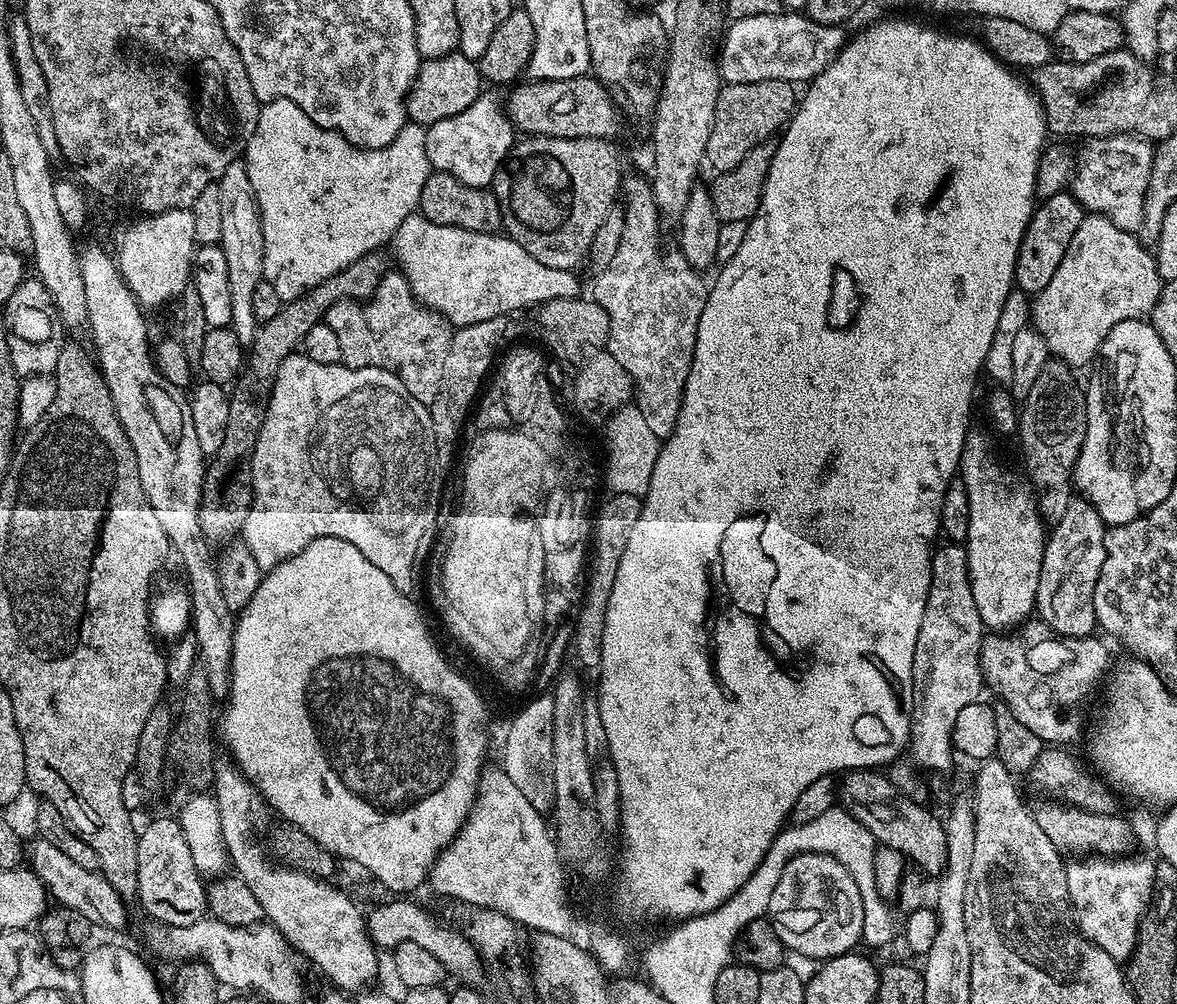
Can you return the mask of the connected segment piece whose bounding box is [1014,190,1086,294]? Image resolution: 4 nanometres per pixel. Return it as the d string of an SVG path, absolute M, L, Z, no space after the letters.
M1068 190L1060 191L1037 203L1016 255L1014 284L1019 291L1038 293L1044 289L1046 282L1050 282L1050 278L1054 278L1054 270L1058 270L1058 262L1062 262L1062 254L1066 254L1066 246L1070 246L1070 238L1074 238L1074 230L1078 230L1085 215L1084 207Z

